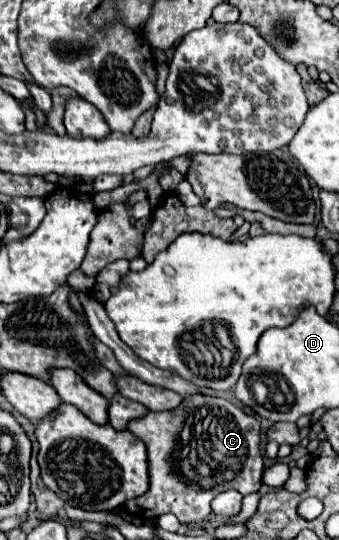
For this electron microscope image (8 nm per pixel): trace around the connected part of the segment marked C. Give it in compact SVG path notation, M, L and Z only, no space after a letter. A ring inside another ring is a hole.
M190 394L184 396L182 404L174 410L148 410L142 418L130 420L128 430L148 448L150 488L146 494L132 500L144 520L156 520L158 516L172 512L182 524L202 522L208 518L210 502L216 494L228 488L234 488L244 496L260 490L264 474L264 462L258 448L260 424L254 416L224 398ZM228 474L236 476L228 482Z

